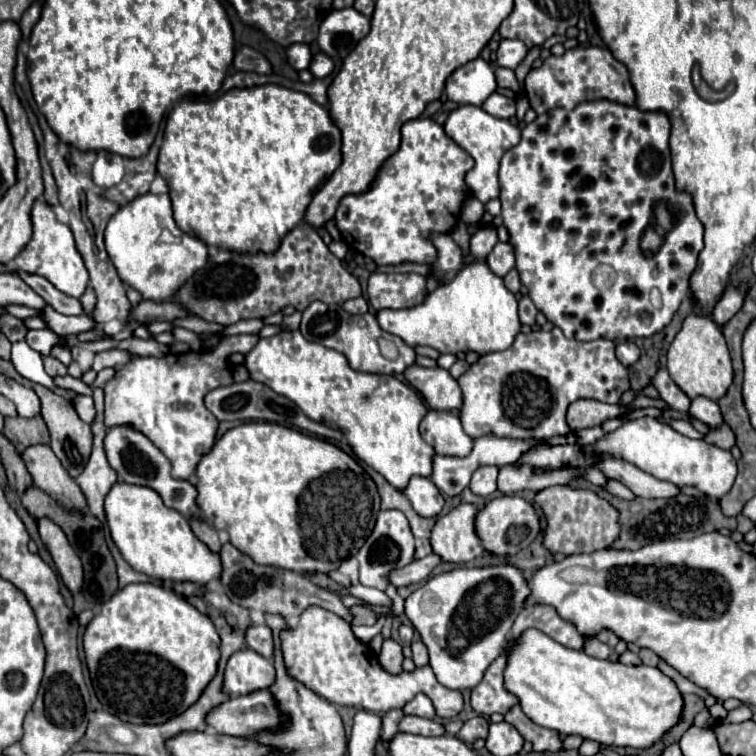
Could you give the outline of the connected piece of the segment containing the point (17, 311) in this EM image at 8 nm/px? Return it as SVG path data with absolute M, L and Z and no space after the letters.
M10 305L6 307L6 311L18 319L28 319L28 317L40 317L42 311L38 309L32 309L32 307L24 307L24 305Z

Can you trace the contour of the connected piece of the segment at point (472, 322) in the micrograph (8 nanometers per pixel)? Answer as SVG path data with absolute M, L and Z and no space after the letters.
M470 261L450 283L432 291L422 305L400 311L382 309L376 313L376 319L386 333L398 335L410 347L428 345L440 353L474 351L478 355L488 355L506 351L522 327L514 293L506 289L502 277L486 267L486 261Z

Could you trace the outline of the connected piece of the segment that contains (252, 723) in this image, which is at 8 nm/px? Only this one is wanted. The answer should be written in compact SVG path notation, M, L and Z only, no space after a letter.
M266 689L244 697L230 697L206 713L208 727L238 737L250 737L280 721L284 721L284 717L278 713L276 701Z

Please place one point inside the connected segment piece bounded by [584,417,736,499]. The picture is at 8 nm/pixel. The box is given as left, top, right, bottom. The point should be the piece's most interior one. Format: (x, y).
(657, 449)

